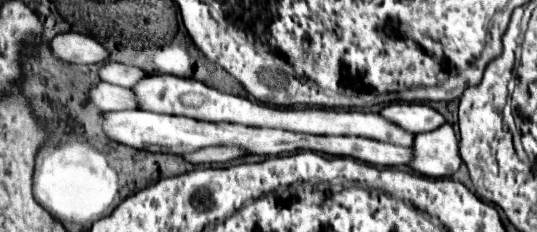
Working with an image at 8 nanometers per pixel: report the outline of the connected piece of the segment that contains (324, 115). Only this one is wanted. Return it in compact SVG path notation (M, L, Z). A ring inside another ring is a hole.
M170 74L144 76L134 88L136 104L140 110L172 114L172 116L188 116L204 122L232 122L254 128L282 128L290 132L306 132L306 134L326 134L326 136L362 136L380 142L390 142L398 146L410 146L414 134L404 132L400 126L384 120L376 112L360 112L360 110L328 110L328 108L280 108L268 106L258 100L224 94L216 88L210 88L192 78L178 78Z

